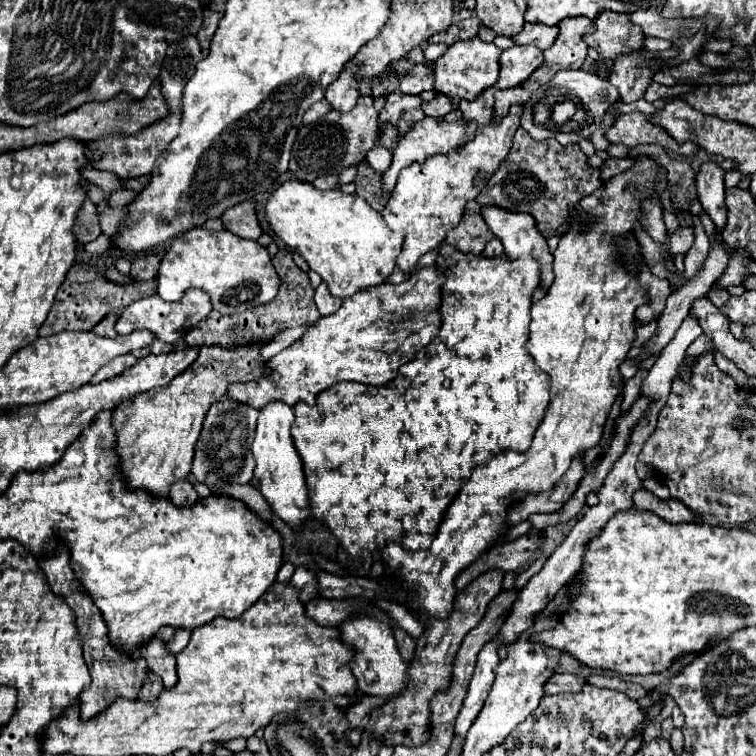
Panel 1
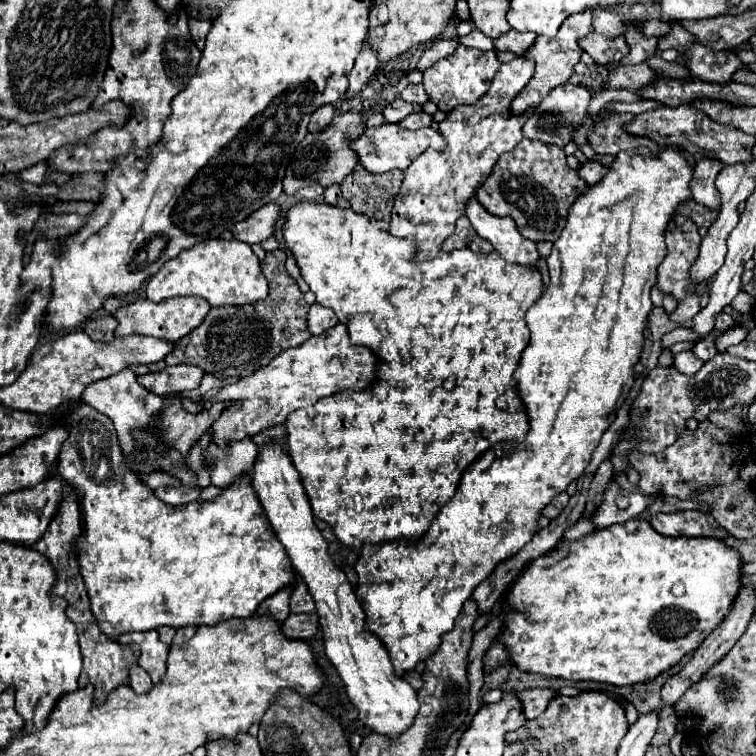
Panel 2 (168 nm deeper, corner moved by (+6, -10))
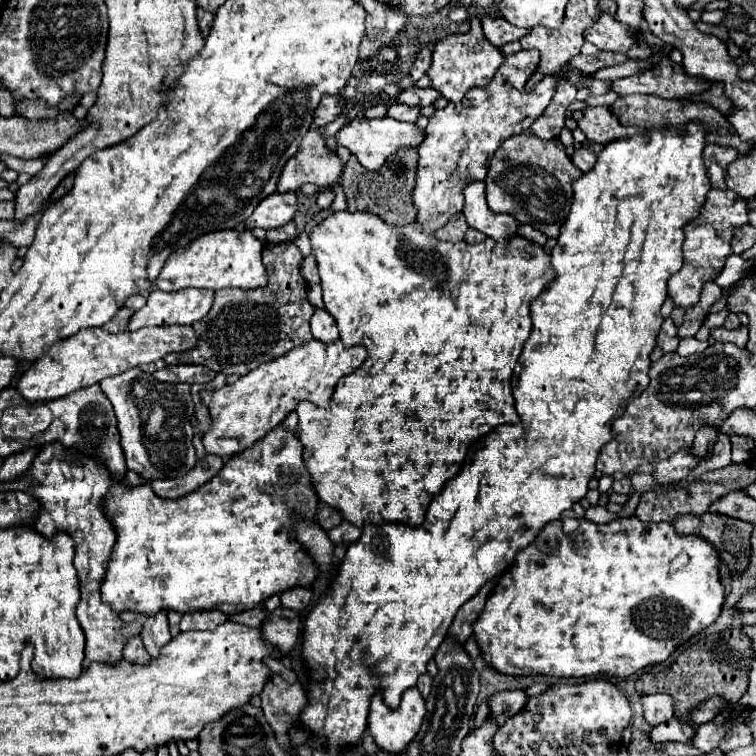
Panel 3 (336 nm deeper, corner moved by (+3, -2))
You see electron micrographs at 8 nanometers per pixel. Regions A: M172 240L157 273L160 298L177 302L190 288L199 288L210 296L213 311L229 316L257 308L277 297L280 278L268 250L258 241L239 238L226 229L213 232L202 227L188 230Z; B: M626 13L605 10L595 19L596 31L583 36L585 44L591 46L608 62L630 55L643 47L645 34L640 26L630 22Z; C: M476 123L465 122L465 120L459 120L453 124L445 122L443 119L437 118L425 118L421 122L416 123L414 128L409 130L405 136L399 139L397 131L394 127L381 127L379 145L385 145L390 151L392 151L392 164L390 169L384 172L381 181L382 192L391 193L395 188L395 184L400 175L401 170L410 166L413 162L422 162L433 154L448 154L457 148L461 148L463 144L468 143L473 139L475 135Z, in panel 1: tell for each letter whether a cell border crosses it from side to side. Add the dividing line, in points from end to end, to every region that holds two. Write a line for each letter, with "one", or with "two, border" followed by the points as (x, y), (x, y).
A: one
B: one
C: one

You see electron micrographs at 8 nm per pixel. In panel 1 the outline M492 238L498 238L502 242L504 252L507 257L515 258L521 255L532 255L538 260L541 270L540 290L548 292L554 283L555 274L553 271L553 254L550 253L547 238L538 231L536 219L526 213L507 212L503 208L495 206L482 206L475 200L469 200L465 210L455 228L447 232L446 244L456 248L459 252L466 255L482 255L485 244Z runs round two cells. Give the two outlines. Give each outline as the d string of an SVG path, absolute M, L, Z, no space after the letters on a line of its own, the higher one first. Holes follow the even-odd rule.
M469 200L455 228L447 232L446 244L466 255L482 255L485 244L494 237L483 217L483 206L475 200Z
M483 206L483 217L488 228L494 233L494 237L502 242L507 257L515 258L521 257L521 255L532 255L534 259L538 260L541 270L539 288L548 292L555 279L553 254L550 253L550 248L546 243L547 238L538 231L536 219L526 213L507 212L503 208L495 206Z

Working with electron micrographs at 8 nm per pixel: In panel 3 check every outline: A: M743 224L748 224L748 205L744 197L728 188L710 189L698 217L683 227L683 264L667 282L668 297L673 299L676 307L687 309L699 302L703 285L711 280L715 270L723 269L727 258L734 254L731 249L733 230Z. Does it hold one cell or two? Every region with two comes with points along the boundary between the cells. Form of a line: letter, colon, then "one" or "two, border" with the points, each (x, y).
A: one

